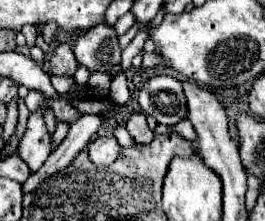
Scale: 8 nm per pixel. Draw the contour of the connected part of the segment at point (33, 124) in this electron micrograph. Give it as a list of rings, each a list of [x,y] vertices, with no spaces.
[[[45,97],[45,103],[31,113],[29,121],[27,121],[27,131],[19,143],[19,157],[29,165],[31,171],[37,171],[45,159],[51,153],[51,133],[47,131],[47,125],[43,121],[45,111],[49,109],[49,97]]]

